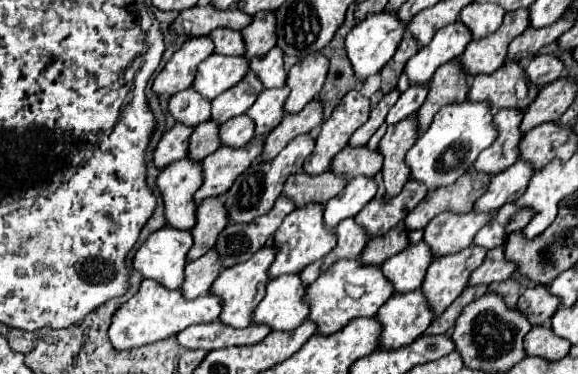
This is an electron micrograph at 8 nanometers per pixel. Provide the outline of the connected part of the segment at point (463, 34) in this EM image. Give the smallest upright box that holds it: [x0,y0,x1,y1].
[403,22,471,86]

